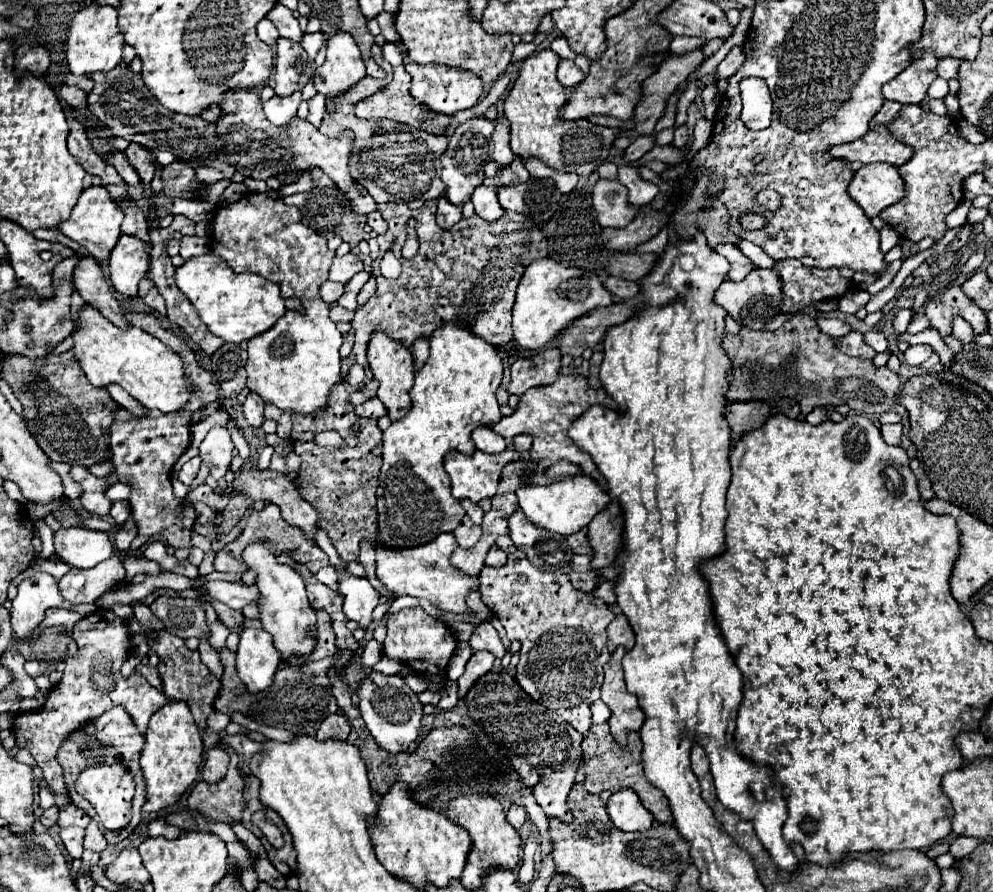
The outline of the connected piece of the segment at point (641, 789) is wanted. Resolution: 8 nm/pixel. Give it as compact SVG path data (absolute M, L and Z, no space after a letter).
M608 723L592 725L590 731L588 731L588 735L582 741L582 751L584 751L582 767L586 771L586 779L584 779L582 785L590 793L602 793L604 789L618 791L618 789L624 789L624 787L632 787L638 793L638 797L644 803L644 807L648 807L652 811L652 815L654 815L656 821L660 821L660 823L672 823L672 813L670 813L670 807L668 807L668 799L662 795L662 791L658 791L644 777L642 763L640 763L640 749L642 749L642 743L640 743L640 735L638 733L628 733L628 745L620 747L612 739L612 735L608 731Z

